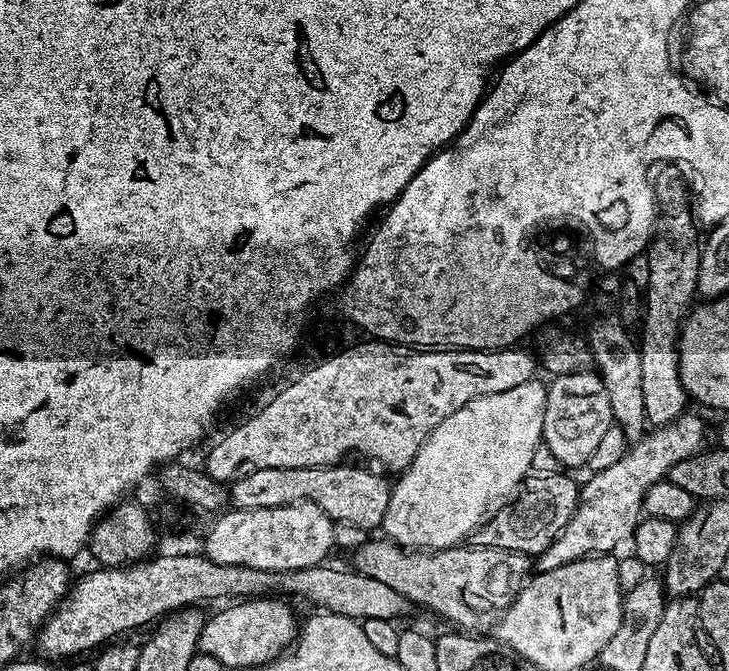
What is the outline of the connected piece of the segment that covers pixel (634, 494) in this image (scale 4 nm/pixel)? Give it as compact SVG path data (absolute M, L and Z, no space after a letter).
M686 410L677 420L653 427L641 440L635 441L614 466L592 472L589 480L579 485L580 497L576 513L566 522L551 546L537 555L534 566L539 572L557 569L566 562L578 562L587 556L615 553L619 544L627 545L644 516L646 492L667 477L674 462L690 458L705 447L704 420Z

